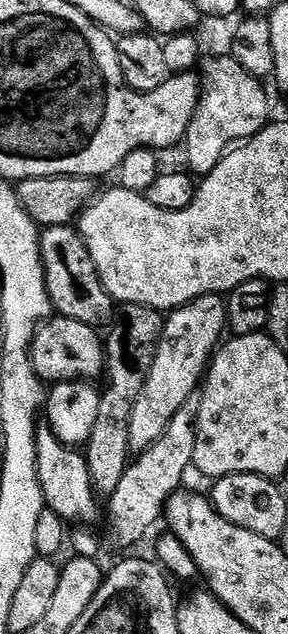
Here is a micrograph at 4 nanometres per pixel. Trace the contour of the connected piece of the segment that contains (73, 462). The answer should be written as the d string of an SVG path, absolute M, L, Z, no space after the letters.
M42 424L34 431L36 476L42 489L45 509L59 515L66 524L92 524L98 518L99 495L94 492L86 459L77 449L68 447Z

